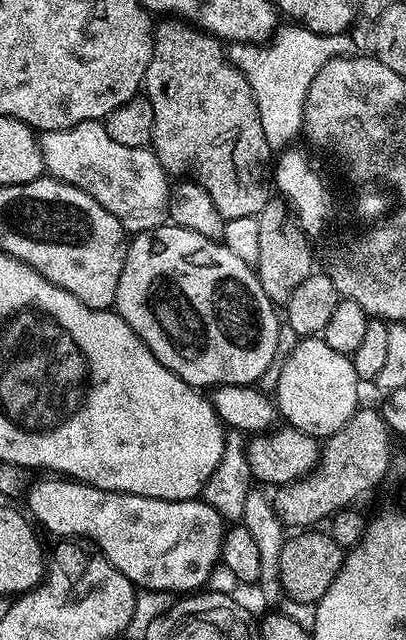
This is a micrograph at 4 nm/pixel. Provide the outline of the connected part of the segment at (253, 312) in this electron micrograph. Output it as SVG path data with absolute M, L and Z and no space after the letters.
M164 225L140 231L126 244L123 268L116 281L114 310L181 381L196 389L251 385L275 359L279 347L277 333L281 319L271 315L272 308L250 262L237 257L221 241L205 238L184 227Z

